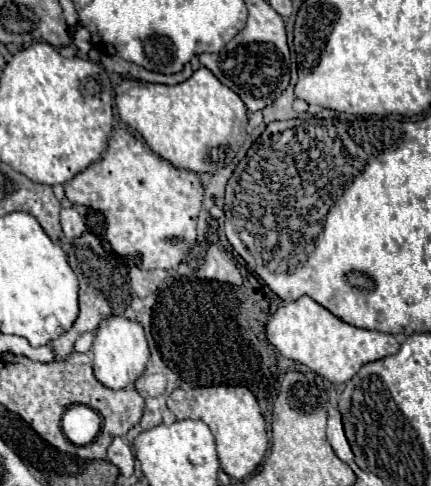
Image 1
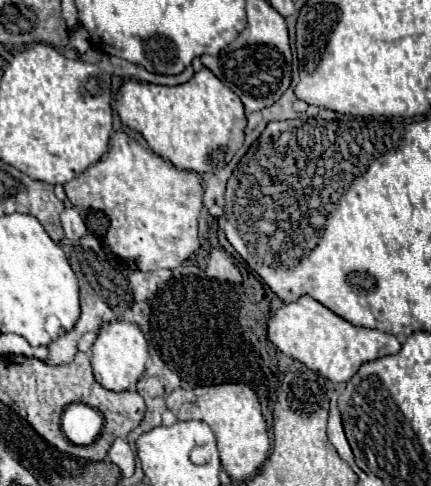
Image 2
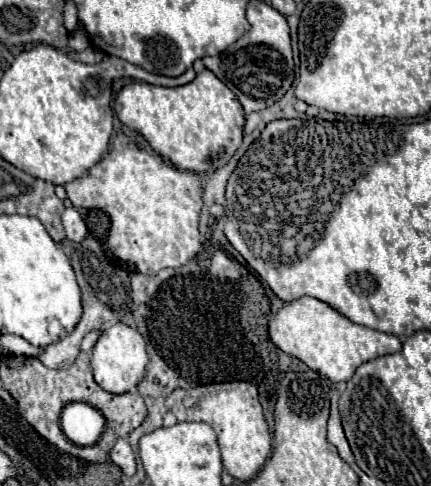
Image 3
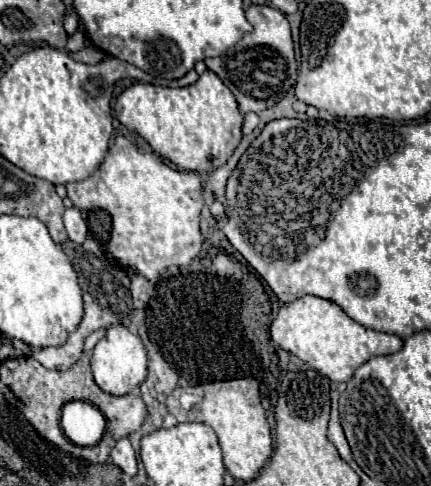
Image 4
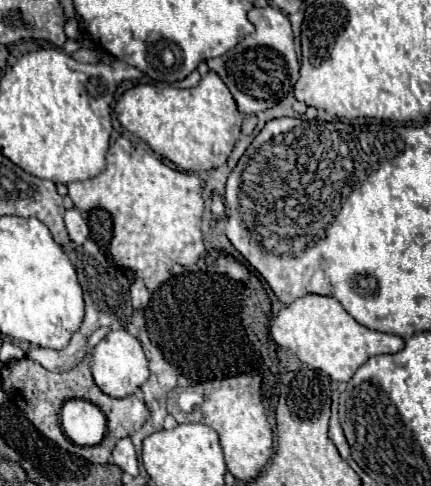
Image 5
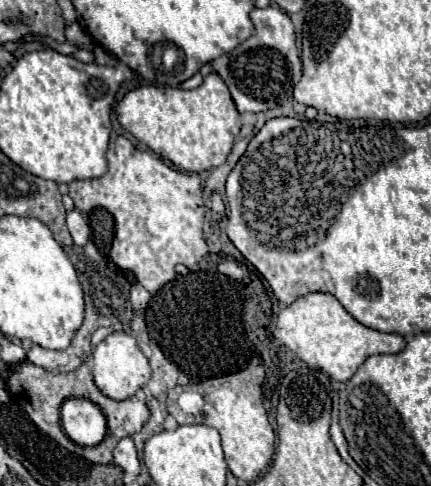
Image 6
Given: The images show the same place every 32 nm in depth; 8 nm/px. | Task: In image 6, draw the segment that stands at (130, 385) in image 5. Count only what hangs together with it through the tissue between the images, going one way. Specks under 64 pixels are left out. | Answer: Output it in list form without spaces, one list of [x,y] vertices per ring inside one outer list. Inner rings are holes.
[[[124,330],[108,334],[92,352],[92,376],[96,386],[102,394],[114,398],[114,400],[126,400],[136,394],[138,388],[142,388],[150,380],[150,366],[148,358],[142,354],[142,350],[136,344],[136,338],[126,334]]]

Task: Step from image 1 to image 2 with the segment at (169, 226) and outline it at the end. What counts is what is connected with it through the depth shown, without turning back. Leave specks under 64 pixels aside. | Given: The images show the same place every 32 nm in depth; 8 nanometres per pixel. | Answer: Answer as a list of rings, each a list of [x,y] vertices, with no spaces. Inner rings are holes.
[[[116,130],[110,136],[108,152],[86,172],[76,176],[74,180],[64,184],[66,196],[74,206],[96,208],[108,216],[108,234],[106,244],[124,260],[134,260],[142,272],[158,270],[158,268],[176,268],[194,250],[198,250],[198,214],[202,210],[202,184],[200,176],[190,170],[178,170],[168,160],[150,152],[134,138],[130,138],[124,130]]]

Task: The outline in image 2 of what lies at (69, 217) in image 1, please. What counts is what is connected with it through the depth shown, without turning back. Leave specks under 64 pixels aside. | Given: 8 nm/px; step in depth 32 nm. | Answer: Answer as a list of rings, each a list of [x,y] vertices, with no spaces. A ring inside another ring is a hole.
[[[66,208],[60,214],[60,222],[62,222],[62,228],[64,228],[66,238],[70,238],[70,240],[80,240],[88,232],[86,230],[86,224],[84,224],[84,220],[78,214],[76,208]]]

